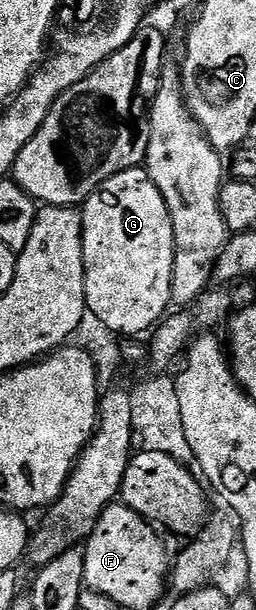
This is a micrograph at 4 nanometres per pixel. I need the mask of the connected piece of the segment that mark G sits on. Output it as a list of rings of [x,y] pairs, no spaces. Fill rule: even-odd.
[[[144,167],[129,168],[103,181],[101,187],[89,196],[83,205],[81,226],[86,309],[94,311],[103,325],[122,337],[133,336],[136,332],[148,333],[170,311],[169,304],[174,303],[173,227],[163,194],[159,194]]]

